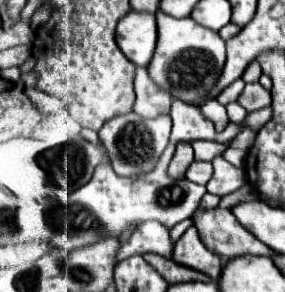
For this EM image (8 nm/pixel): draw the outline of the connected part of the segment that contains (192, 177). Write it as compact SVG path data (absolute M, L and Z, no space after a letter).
M194 161L194 163L186 169L184 177L186 177L188 181L198 183L198 185L206 185L206 183L210 181L212 173L214 173L212 163L206 163L206 161Z

